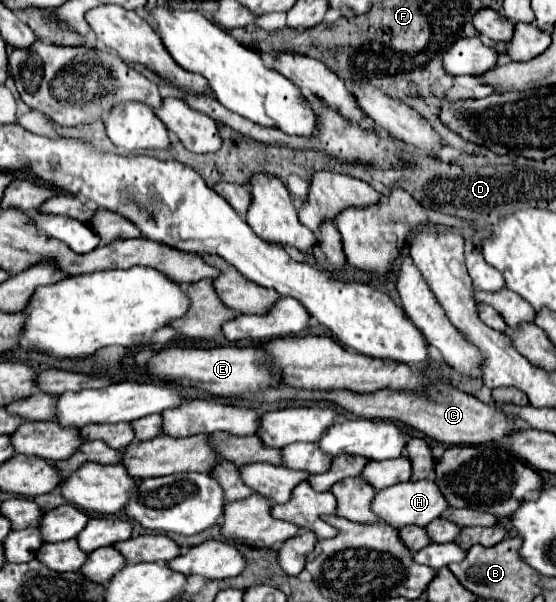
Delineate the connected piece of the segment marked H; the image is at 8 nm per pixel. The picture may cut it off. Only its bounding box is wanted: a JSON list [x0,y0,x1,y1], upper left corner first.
[371,479,449,527]

